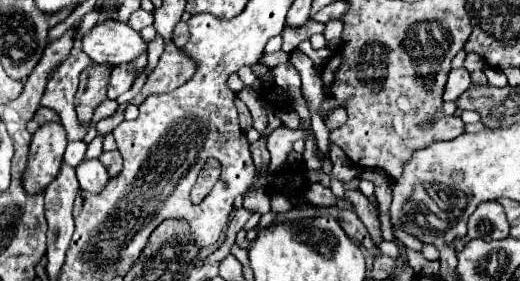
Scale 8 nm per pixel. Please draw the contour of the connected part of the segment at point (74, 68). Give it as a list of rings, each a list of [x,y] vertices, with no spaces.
[[[74,47],[70,57],[50,77],[40,103],[60,113],[60,119],[62,119],[60,123],[64,125],[70,141],[78,141],[85,137],[91,123],[90,121],[78,123],[76,111],[74,111],[74,93],[78,87],[78,75],[88,63],[92,63],[92,59],[88,59],[88,55],[84,55],[80,47]]]

